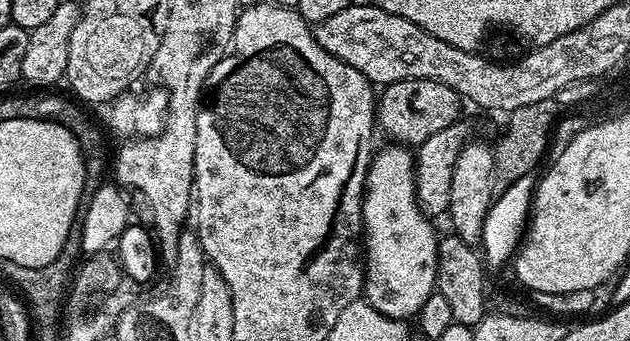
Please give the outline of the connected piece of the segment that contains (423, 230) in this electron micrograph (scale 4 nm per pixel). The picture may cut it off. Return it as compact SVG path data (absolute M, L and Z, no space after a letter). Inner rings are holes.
M388 143L385 149L375 150L368 174L364 177L364 232L362 260L364 263L364 291L362 297L370 307L386 317L403 322L419 314L422 303L430 299L436 287L436 242L438 233L432 230L420 201L416 198L416 162L411 148Z

